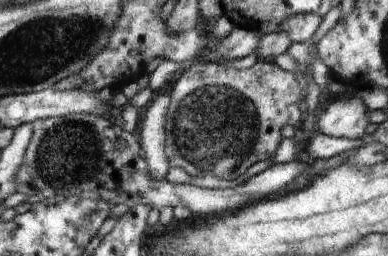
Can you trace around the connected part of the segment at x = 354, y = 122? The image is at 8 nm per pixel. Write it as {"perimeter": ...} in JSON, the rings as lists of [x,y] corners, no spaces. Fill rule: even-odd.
{"perimeter":[[[352,94],[338,97],[338,101],[320,113],[314,130],[330,137],[360,140],[366,133],[365,127],[369,122],[366,112],[369,110],[361,99]]]}

